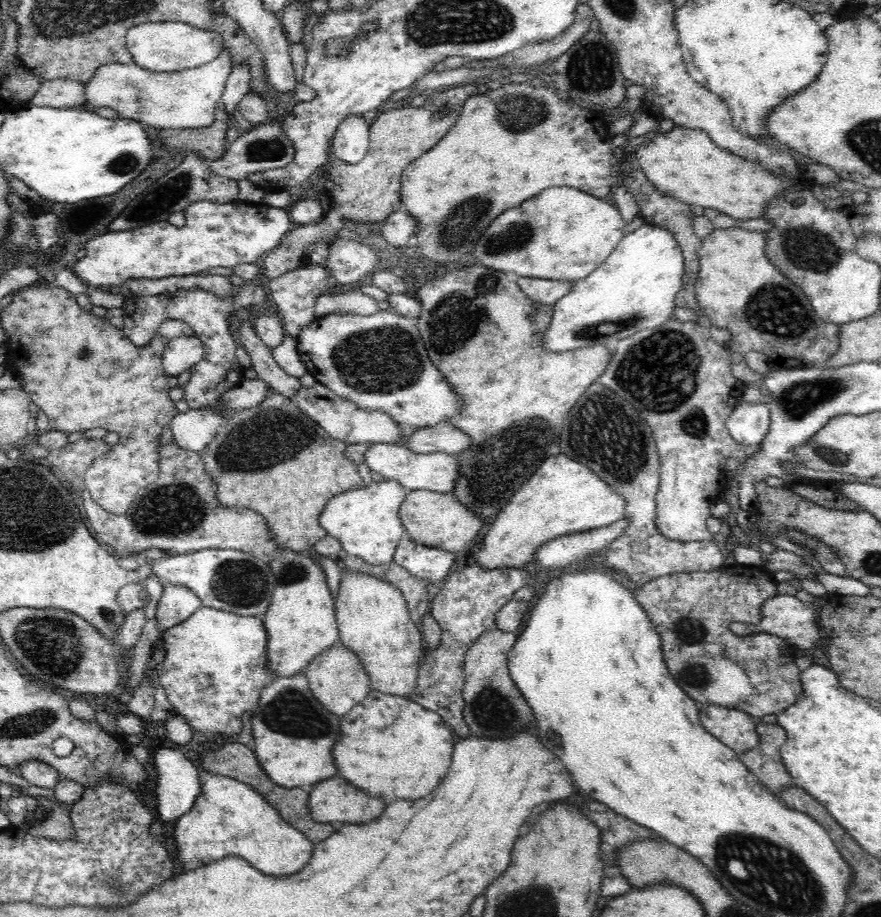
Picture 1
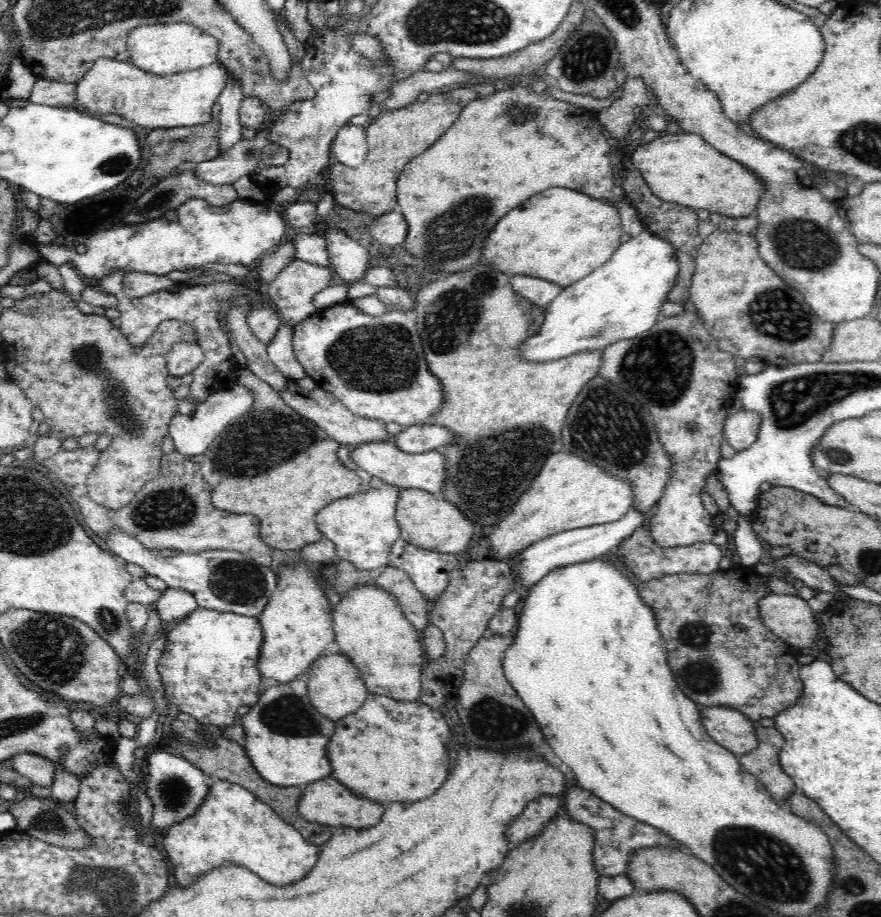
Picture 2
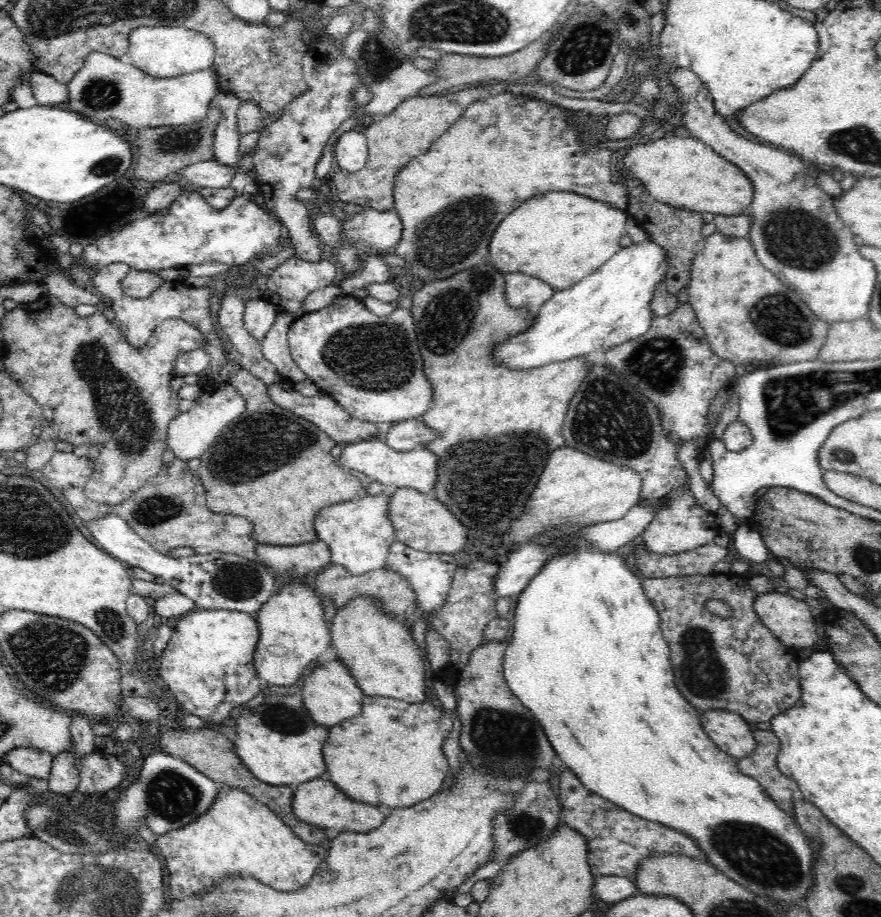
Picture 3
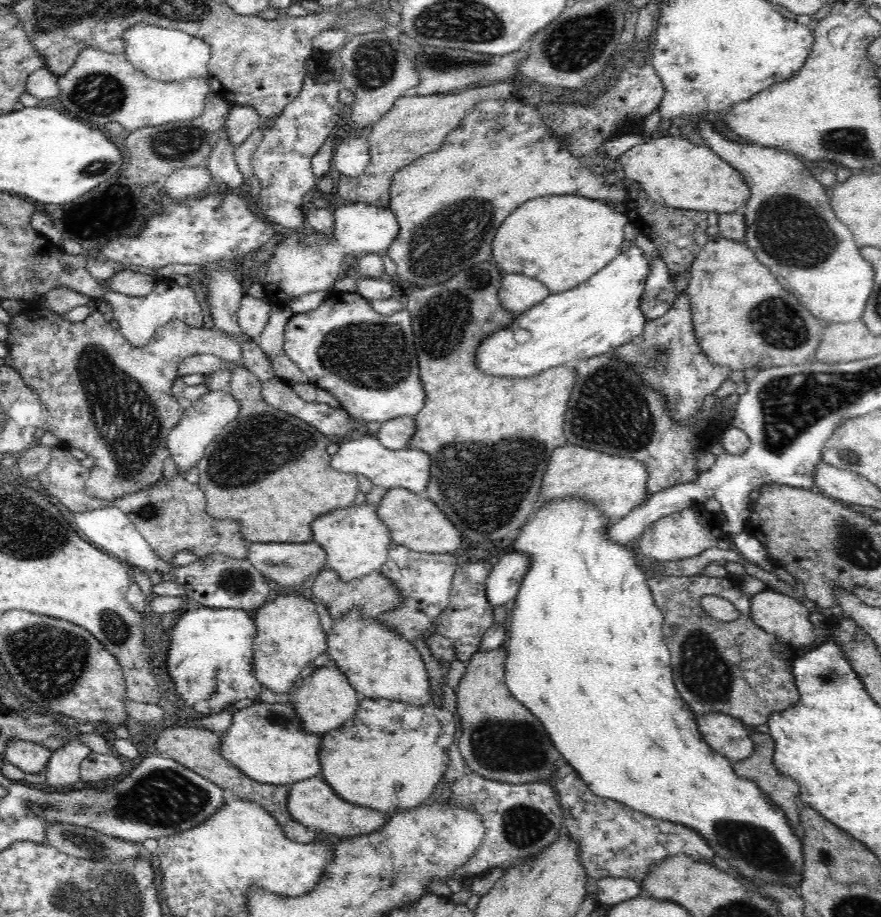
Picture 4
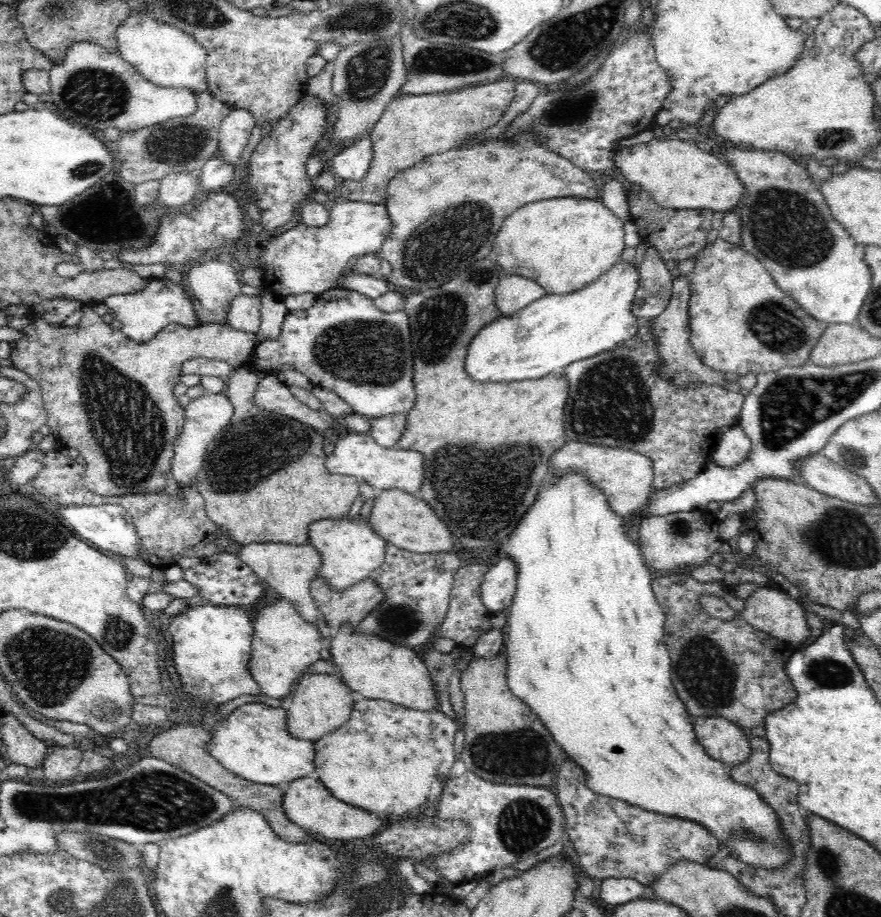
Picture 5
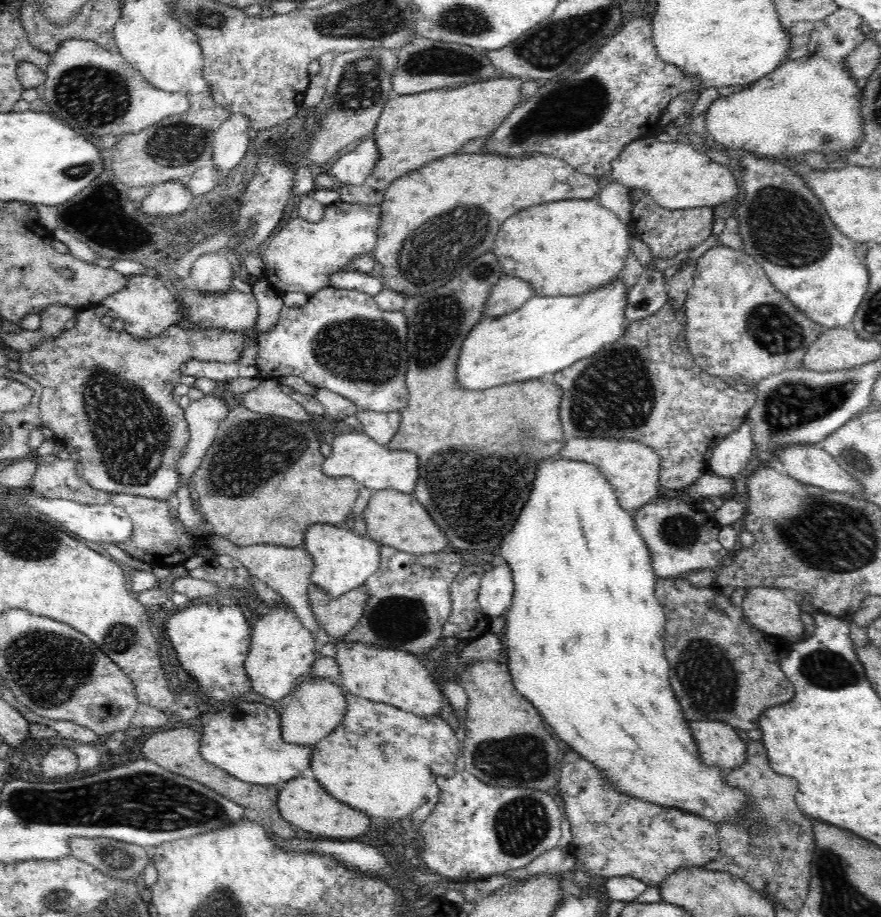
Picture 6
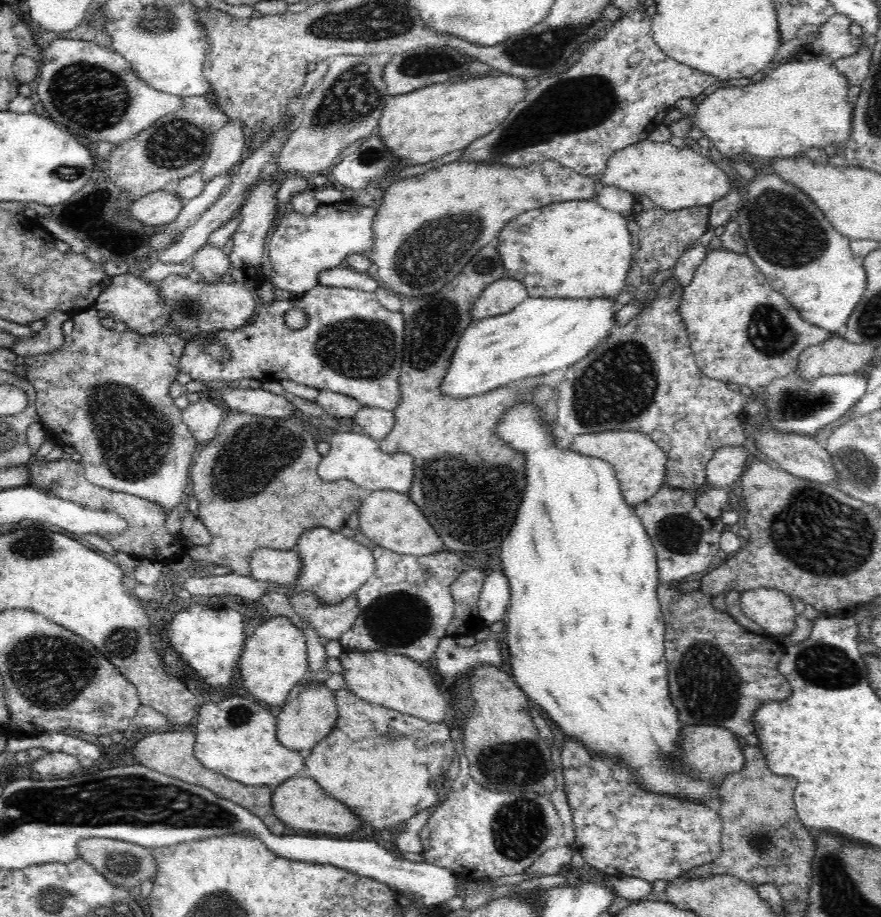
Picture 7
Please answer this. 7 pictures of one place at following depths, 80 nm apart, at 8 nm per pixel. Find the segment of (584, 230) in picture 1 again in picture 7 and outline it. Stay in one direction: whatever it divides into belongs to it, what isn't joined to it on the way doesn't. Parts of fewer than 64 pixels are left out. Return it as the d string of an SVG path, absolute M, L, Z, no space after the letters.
M594 198L554 202L520 214L514 222L502 228L497 241L506 275L522 281L532 298L616 296L618 300L634 257L626 218L602 208Z

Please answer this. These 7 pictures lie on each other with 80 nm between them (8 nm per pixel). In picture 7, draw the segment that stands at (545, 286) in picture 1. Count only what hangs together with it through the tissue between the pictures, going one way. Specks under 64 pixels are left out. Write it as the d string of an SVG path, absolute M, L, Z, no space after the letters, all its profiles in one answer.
M505 276L487 286L471 306L470 318L477 321L481 318L506 314L516 308L520 302L529 297L522 281Z

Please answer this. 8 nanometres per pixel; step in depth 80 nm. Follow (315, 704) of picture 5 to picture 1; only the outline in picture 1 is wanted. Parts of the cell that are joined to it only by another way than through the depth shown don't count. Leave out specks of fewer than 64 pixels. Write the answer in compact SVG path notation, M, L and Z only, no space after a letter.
M343 644L330 646L320 652L304 670L309 680L310 691L332 714L342 716L357 704L364 701L372 692L369 685L369 676L359 658Z

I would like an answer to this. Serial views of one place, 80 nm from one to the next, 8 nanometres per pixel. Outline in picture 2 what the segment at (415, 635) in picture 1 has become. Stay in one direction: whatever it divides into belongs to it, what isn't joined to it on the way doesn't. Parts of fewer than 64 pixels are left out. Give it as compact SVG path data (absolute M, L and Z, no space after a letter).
M355 587L333 610L335 640L360 671L370 694L398 701L419 701L421 676L427 659L414 626L404 617L394 595L378 587Z

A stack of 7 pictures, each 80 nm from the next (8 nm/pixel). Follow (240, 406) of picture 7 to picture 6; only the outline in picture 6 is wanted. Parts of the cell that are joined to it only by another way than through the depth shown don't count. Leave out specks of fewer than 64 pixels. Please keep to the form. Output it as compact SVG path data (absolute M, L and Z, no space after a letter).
M277 378L262 380L258 388L241 396L241 404L258 414L290 418L296 422L312 419L302 405L282 392Z

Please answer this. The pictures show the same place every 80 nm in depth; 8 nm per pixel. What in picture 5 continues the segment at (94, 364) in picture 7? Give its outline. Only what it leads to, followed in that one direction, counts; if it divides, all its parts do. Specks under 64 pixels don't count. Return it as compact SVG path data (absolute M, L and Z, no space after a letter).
M84 304L81 308L82 317L79 325L75 327L67 327L62 324L48 324L44 322L37 314L29 312L28 318L34 322L20 330L20 336L16 342L12 342L10 348L10 357L12 367L19 371L24 371L30 375L30 378L38 381L42 385L42 398L44 410L47 414L47 425L50 432L57 438L60 445L70 448L76 448L79 455L84 457L86 463L85 485L94 493L102 496L124 496L132 494L148 494L148 492L160 492L166 488L168 484L168 476L171 474L172 458L174 458L174 442L182 432L182 426L185 422L185 408L174 397L174 386L180 382L182 376L183 365L192 358L200 358L202 361L225 362L233 367L243 366L250 354L253 352L256 343L259 341L256 333L247 333L243 330L234 330L230 325L222 325L218 323L199 324L196 327L187 327L183 324L170 323L164 330L160 330L148 342L138 343L125 334L121 330L114 330L112 326L102 321L92 309L91 304Z

